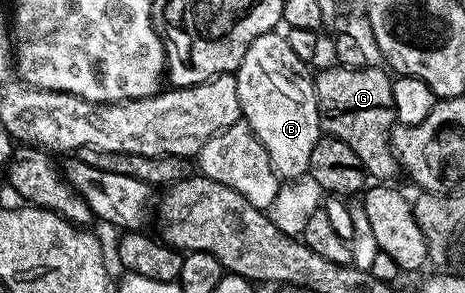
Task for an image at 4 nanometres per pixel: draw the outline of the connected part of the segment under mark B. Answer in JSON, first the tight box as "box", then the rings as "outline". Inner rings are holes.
{"box":[236,32,320,180],"outline":[[[271,32],[256,36],[256,40],[248,44],[248,52],[244,52],[244,60],[236,71],[242,118],[252,128],[260,144],[264,144],[264,152],[268,152],[268,160],[282,180],[297,179],[309,171],[312,148],[316,148],[320,137],[318,94],[314,91],[311,75],[306,75],[306,70],[307,63],[299,60],[296,52],[292,52],[292,44],[288,44],[285,33]]]}

